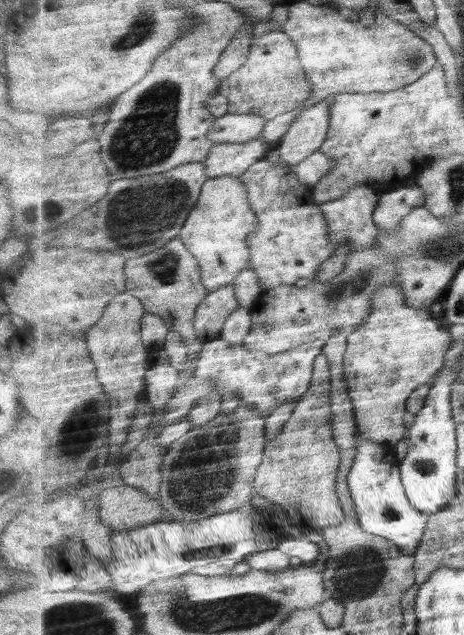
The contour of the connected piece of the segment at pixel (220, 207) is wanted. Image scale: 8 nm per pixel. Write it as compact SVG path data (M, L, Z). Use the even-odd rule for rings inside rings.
M226 176L210 179L205 184L201 199L180 236L198 258L203 281L210 292L234 284L242 271L250 268L254 247L253 240L259 235L261 221L249 201L249 188L241 177Z

